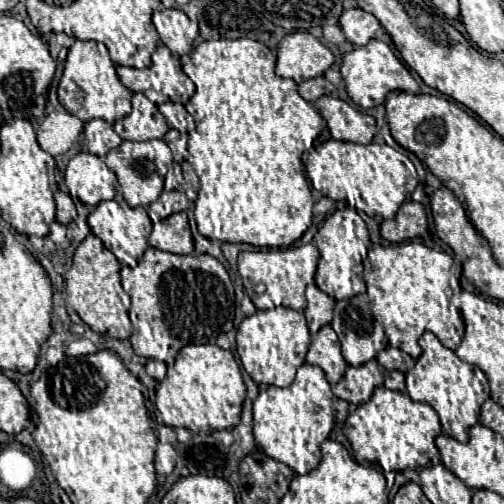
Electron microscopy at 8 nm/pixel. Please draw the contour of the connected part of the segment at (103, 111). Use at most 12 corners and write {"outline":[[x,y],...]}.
{"outline":[[106,47],[68,49],[58,99],[82,121],[132,109]]}

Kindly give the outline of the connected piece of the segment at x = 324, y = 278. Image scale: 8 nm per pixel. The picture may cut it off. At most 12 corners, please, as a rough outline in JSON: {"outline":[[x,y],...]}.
{"outline":[[355,208],[336,209],[314,235],[314,281],[340,301],[366,293],[371,242]]}

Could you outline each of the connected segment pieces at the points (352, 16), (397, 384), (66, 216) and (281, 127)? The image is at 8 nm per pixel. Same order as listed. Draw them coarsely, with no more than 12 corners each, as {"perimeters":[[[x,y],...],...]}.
{"perimeters":[[[346,9],[340,29],[352,45],[366,45],[380,29],[364,9]],[[388,371],[384,385],[404,391],[404,373]],[[56,191],[56,221],[68,225],[76,207],[68,193]],[[254,39],[182,67],[200,235],[290,247],[325,121]]]}

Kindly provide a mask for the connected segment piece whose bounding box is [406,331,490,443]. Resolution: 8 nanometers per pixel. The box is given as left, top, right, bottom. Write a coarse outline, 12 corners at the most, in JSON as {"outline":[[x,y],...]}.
{"outline":[[434,333],[406,373],[414,401],[434,407],[444,435],[468,443],[490,397],[477,366]]}

